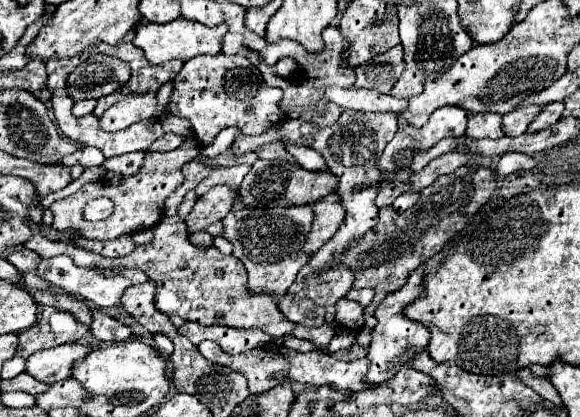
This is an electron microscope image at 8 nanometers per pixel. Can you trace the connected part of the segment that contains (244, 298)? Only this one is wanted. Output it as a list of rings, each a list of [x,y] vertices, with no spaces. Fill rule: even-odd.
[[[165,215],[159,225],[153,227],[155,239],[147,245],[137,245],[133,253],[111,259],[97,255],[93,251],[85,251],[77,245],[65,245],[57,241],[49,241],[43,233],[39,233],[39,227],[33,225],[33,237],[25,243],[27,249],[37,251],[41,257],[53,257],[53,255],[71,255],[77,265],[81,267],[95,267],[95,269],[117,269],[117,267],[139,267],[147,273],[151,281],[157,285],[155,305],[159,311],[167,315],[179,315],[187,321],[203,323],[203,325],[227,325],[235,329],[263,329],[269,335],[283,337],[289,335],[295,327],[271,301],[265,293],[249,293],[247,291],[247,271],[243,269],[243,263],[233,255],[223,255],[217,247],[209,249],[197,249],[187,241],[187,229],[185,221],[179,215]]]

